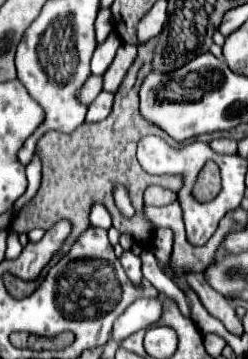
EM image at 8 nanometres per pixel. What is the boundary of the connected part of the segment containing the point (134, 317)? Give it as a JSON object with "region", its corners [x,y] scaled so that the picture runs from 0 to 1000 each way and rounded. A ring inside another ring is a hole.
{"region":[[[649,827],[633,833],[552,833],[528,844],[472,889],[448,922],[448,944],[464,955],[496,955],[520,933],[593,916],[601,905],[633,900],[649,883]]]}

